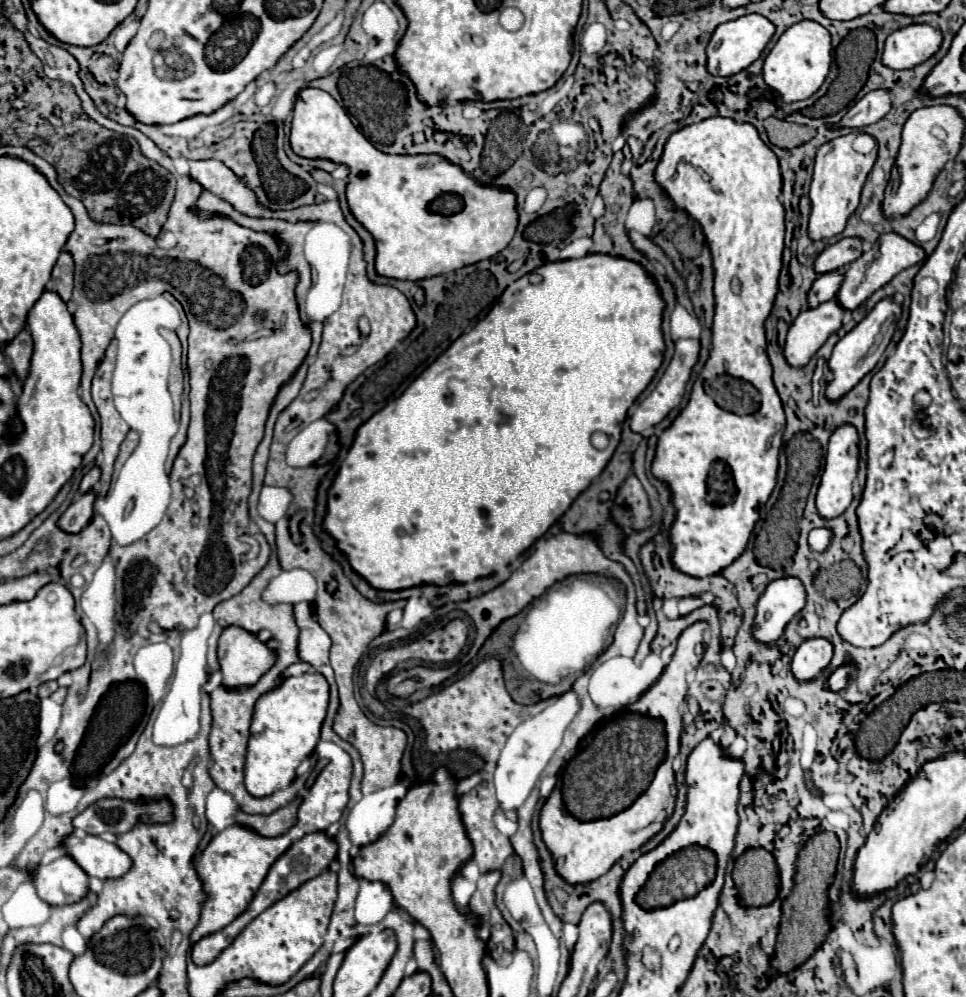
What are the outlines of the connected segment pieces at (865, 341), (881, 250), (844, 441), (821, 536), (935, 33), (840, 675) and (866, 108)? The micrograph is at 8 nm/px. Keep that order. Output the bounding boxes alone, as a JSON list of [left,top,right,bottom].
[[826,299,902,401],[836,233,926,311],[816,427,858,519],[808,527,832,551],[882,25,942,69],[828,667,852,691],[828,91,890,129]]

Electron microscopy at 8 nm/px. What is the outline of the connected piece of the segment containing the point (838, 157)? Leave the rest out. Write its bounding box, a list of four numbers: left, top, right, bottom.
[808,133,876,241]

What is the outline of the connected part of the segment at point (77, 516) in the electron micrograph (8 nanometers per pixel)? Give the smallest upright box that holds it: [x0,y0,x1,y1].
[58,493,94,533]

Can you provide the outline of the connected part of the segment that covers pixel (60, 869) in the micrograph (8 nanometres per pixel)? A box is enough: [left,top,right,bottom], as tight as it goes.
[32,855,88,905]

